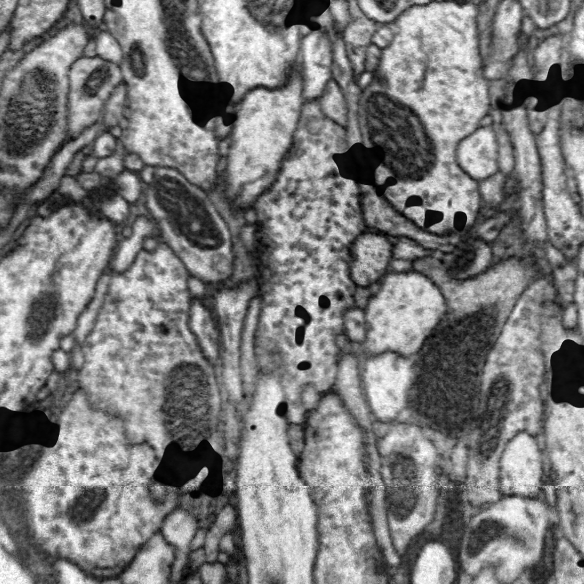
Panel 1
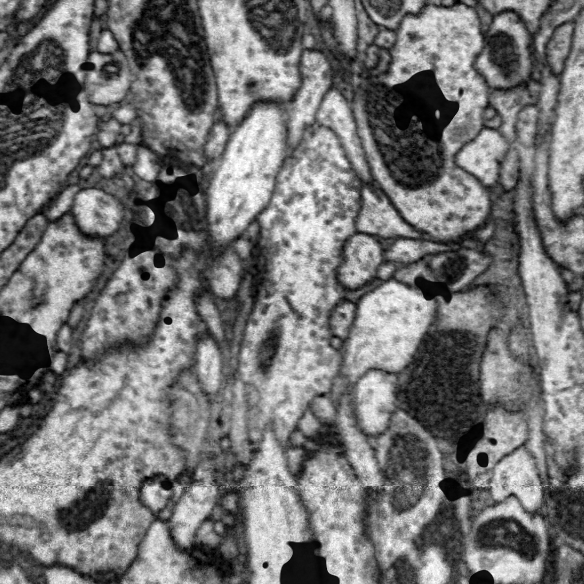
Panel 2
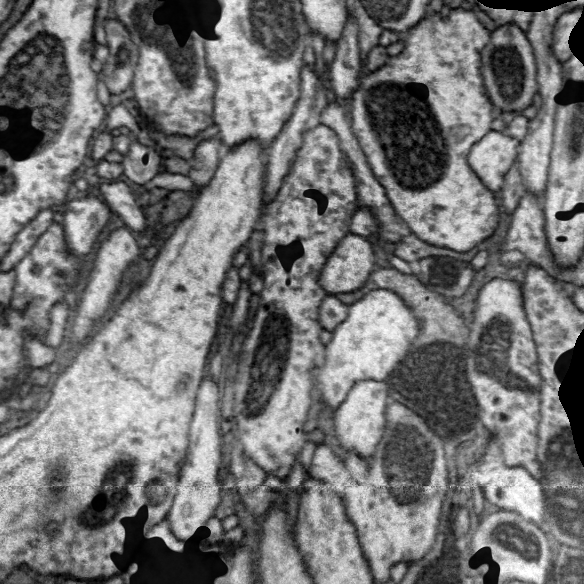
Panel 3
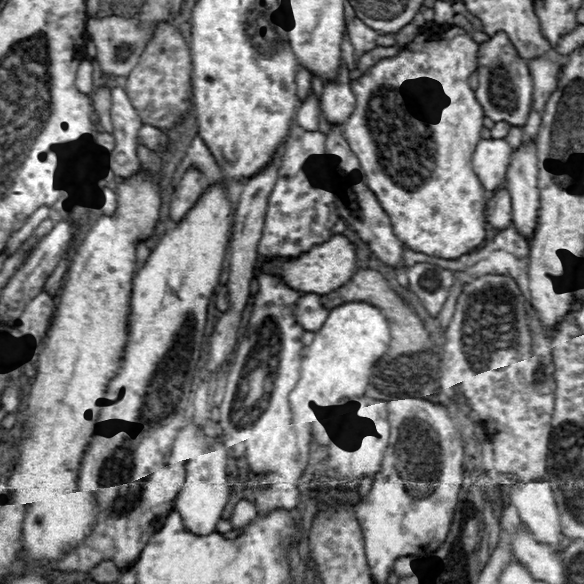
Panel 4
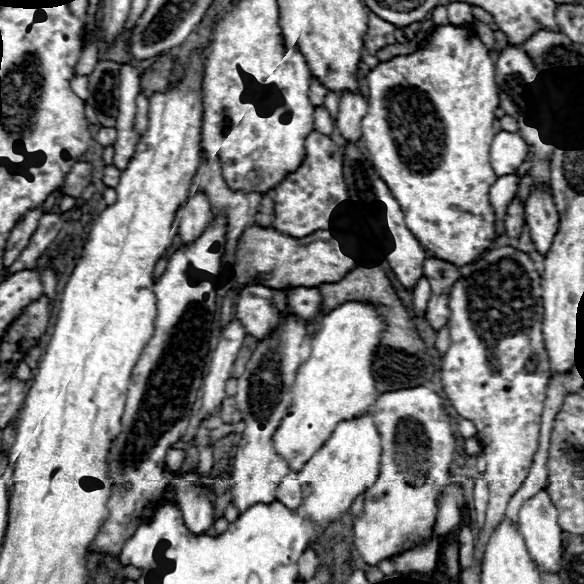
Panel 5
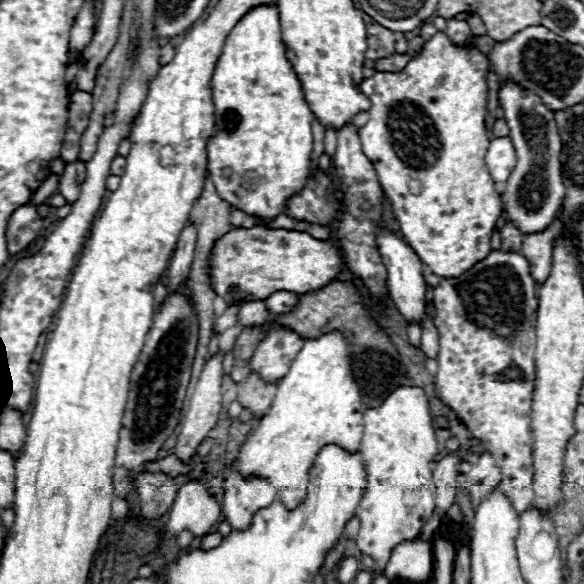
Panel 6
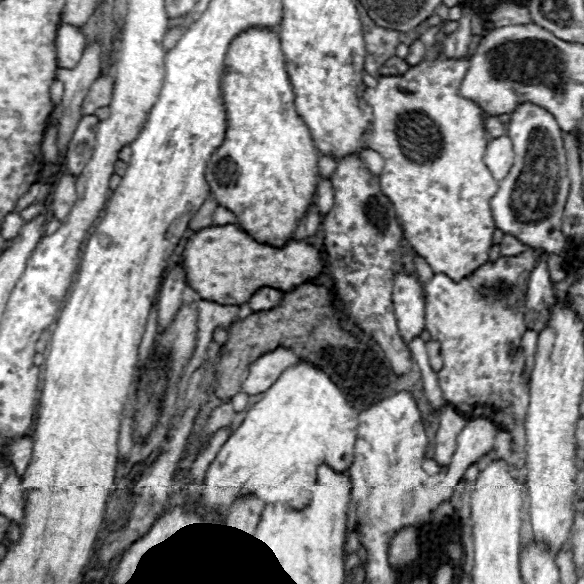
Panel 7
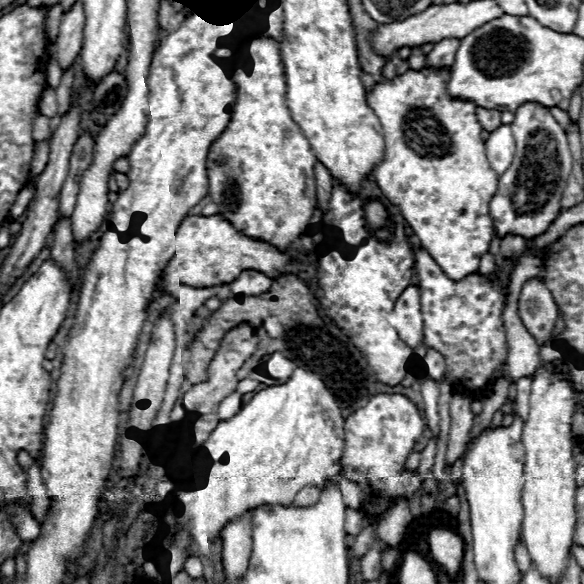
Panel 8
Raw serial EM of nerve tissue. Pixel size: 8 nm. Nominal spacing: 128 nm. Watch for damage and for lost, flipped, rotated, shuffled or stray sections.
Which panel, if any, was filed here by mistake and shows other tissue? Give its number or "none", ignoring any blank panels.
none

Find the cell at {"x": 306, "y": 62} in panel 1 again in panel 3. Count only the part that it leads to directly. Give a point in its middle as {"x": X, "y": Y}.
{"x": 313, "y": 99}

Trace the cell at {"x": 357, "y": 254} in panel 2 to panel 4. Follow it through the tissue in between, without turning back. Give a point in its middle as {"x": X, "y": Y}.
{"x": 324, "y": 268}

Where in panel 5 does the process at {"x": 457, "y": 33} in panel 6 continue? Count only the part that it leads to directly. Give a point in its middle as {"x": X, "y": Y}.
{"x": 459, "y": 13}

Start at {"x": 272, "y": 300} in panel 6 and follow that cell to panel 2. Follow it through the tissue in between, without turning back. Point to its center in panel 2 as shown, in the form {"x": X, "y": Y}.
{"x": 342, "y": 318}

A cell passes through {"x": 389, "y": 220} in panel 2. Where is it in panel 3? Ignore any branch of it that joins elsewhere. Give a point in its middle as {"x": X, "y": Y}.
{"x": 363, "y": 225}

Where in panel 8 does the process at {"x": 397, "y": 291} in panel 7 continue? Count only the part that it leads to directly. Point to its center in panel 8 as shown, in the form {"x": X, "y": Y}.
{"x": 407, "y": 316}

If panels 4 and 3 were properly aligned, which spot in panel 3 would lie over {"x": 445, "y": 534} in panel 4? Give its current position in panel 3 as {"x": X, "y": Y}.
{"x": 435, "y": 537}

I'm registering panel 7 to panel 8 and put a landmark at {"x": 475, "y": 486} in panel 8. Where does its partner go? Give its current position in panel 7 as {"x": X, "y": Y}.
{"x": 477, "y": 495}

